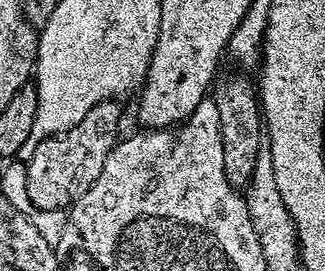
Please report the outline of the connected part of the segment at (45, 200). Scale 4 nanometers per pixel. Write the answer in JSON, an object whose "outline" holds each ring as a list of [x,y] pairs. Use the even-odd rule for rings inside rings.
{"outline":[[[117,100],[101,101],[93,105],[80,123],[60,134],[52,134],[29,150],[30,161],[25,162],[28,179],[28,199],[37,209],[69,210],[96,183],[100,171],[104,171],[104,159],[120,140],[118,124],[122,121],[122,109]]]}

